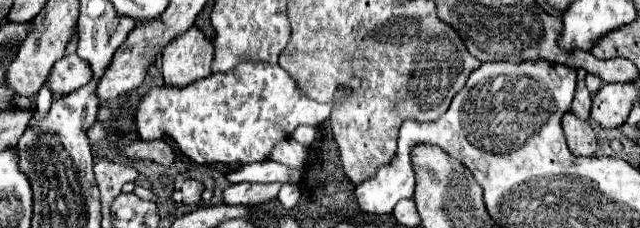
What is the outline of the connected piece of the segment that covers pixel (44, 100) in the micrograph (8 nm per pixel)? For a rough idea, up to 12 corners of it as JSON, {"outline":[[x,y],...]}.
{"outline":[[43,86],[35,102],[39,106],[39,116],[45,116],[53,94]]}

